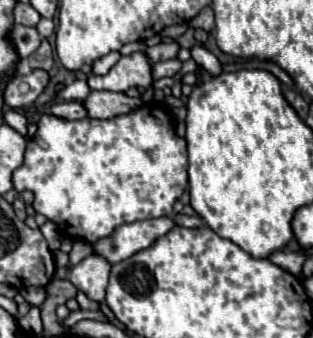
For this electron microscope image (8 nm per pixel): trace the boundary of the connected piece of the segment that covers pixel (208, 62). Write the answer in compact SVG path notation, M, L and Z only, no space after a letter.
M194 46L190 52L192 52L192 58L194 58L202 68L206 68L212 76L216 76L216 74L222 72L218 58L216 58L210 50L206 50L204 46Z

